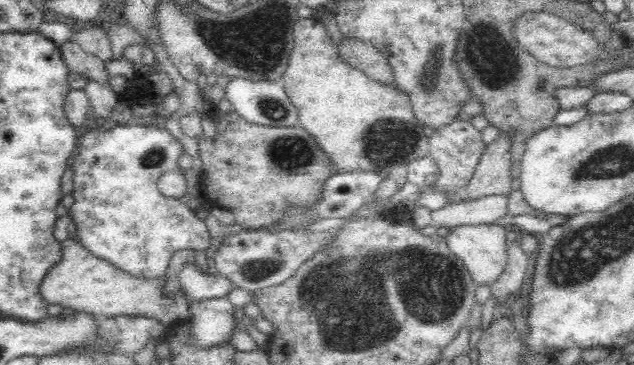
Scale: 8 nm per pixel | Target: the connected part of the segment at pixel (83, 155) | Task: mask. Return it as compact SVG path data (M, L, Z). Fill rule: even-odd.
M131 122L126 125L116 125L115 128L111 128L111 130L95 128L95 130L89 130L89 132L83 134L83 137L79 138L78 147L73 156L73 164L71 164L73 170L73 189L71 192L73 204L71 204L69 208L68 217L71 218L71 222L74 222L76 226L74 237L81 241L81 244L83 244L93 256L114 264L119 270L128 272L129 275L133 275L135 278L143 279L159 279L160 277L165 277L167 275L167 267L172 260L171 257L175 250L183 250L185 248L191 251L212 251L217 243L211 239L205 221L199 219L195 211L179 201L179 199L163 196L158 187L158 180L163 172L179 167L178 160L182 152L183 143L177 141L177 139L167 131L165 126L163 129L159 129L153 125L136 125L134 122Z

